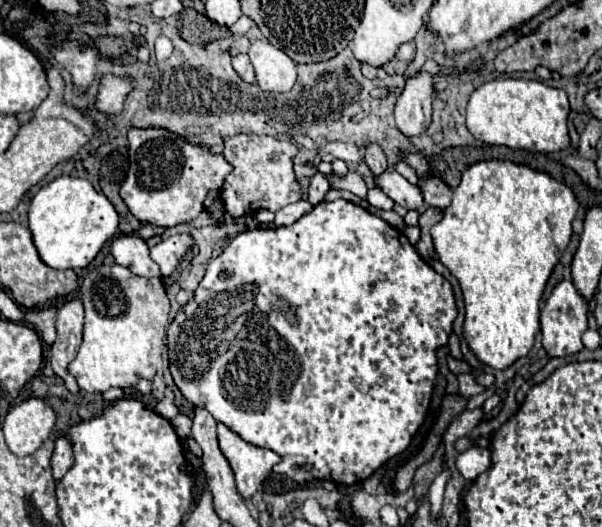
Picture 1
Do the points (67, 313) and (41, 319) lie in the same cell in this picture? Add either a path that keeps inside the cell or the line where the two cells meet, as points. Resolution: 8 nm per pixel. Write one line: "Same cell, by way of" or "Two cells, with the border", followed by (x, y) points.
Two cells, with the border (49, 347), (54, 343), (54, 340), (56, 339), (55, 319), (57, 318), (57, 307)

